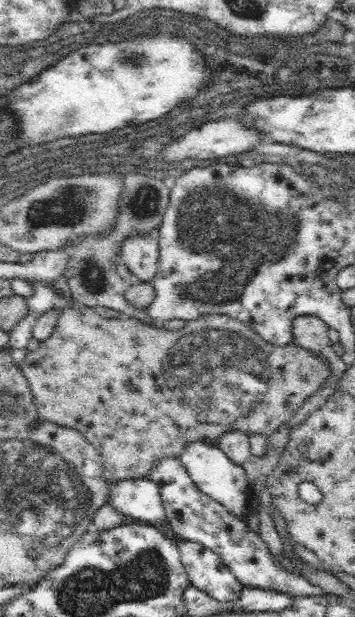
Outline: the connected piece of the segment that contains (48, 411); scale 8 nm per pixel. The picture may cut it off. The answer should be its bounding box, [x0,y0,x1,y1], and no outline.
[19,304,330,483]

